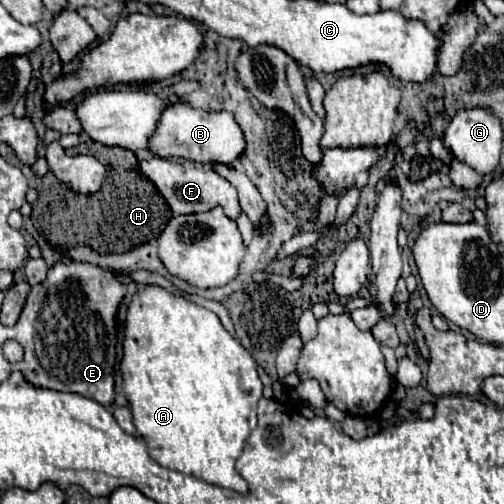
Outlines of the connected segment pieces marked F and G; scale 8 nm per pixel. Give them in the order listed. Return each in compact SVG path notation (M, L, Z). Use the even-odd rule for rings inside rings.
M157 156L151 158L151 160L139 160L137 170L157 186L157 190L163 194L163 198L167 200L167 204L169 204L169 208L175 216L207 212L207 210L211 210L211 206L217 206L217 204L223 206L223 210L229 218L235 220L239 216L241 208L239 208L235 188L211 170L203 170L201 166L195 166L191 162L181 164L181 162L171 162L171 160L157 158Z
M471 108L471 110L459 110L443 136L443 142L451 148L457 160L465 162L471 166L475 172L481 176L491 174L497 164L499 164L499 154L501 154L501 144L503 144L503 128L501 128L501 118L491 110L491 108Z

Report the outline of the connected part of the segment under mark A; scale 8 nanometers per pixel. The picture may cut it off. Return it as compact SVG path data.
M147 284L139 286L133 294L123 330L123 358L121 358L123 392L133 412L133 424L137 434L147 438L151 446L151 458L161 466L191 474L215 486L225 486L235 492L247 492L247 482L239 478L235 460L239 458L251 430L257 426L255 406L261 394L261 380L257 376L253 356L233 338L219 318L203 306L175 296L163 286Z

